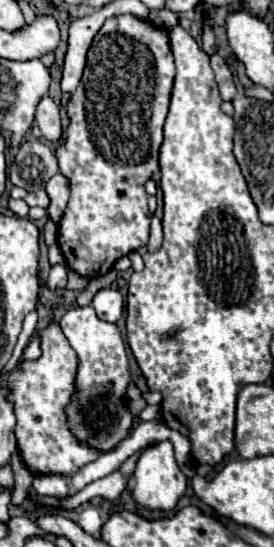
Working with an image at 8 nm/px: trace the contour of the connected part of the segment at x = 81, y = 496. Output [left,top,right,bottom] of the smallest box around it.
[32,455,138,509]

